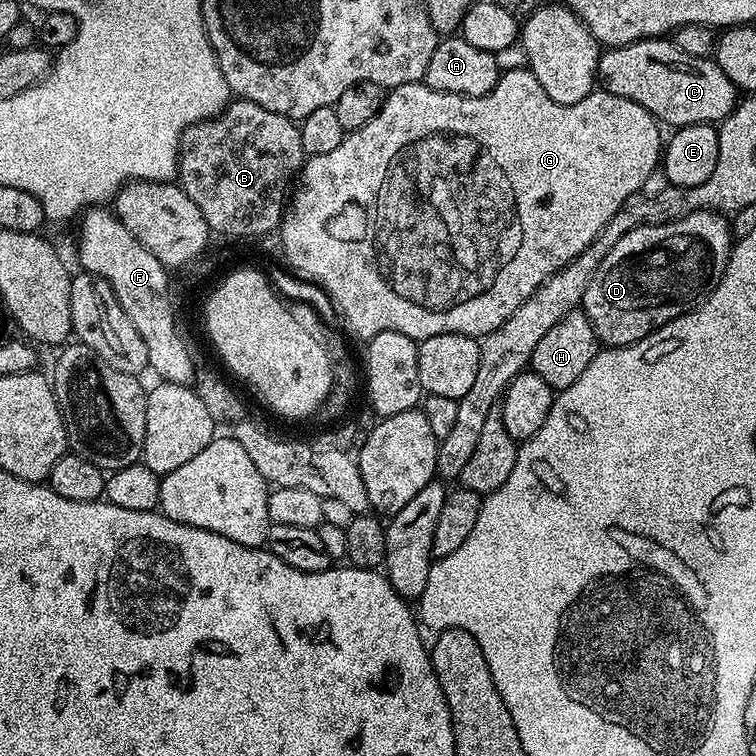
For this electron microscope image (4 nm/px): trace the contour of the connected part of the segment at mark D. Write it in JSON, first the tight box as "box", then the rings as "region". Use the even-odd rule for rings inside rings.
{"box":[582,212,734,348],"region":[[[691,212],[665,224],[630,230],[602,258],[582,305],[601,345],[621,348],[646,338],[666,322],[695,308],[722,279],[734,237],[721,213]]]}

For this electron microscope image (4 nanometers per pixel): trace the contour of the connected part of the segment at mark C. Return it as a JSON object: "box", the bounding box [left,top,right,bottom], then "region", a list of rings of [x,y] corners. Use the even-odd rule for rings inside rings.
{"box":[596,38,738,125],"region":[[[668,38],[639,40],[601,51],[596,79],[603,91],[630,98],[656,117],[661,125],[716,124],[726,119],[738,103],[738,89],[717,66],[715,59],[682,54]]]}

